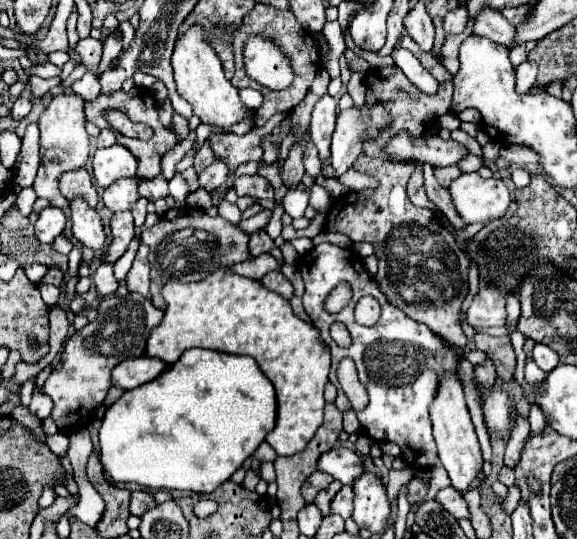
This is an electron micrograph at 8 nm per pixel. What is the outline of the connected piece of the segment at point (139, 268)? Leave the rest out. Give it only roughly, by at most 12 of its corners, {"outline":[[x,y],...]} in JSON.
{"outline":[[140,245],[130,273],[128,291],[150,299],[148,247]]}

